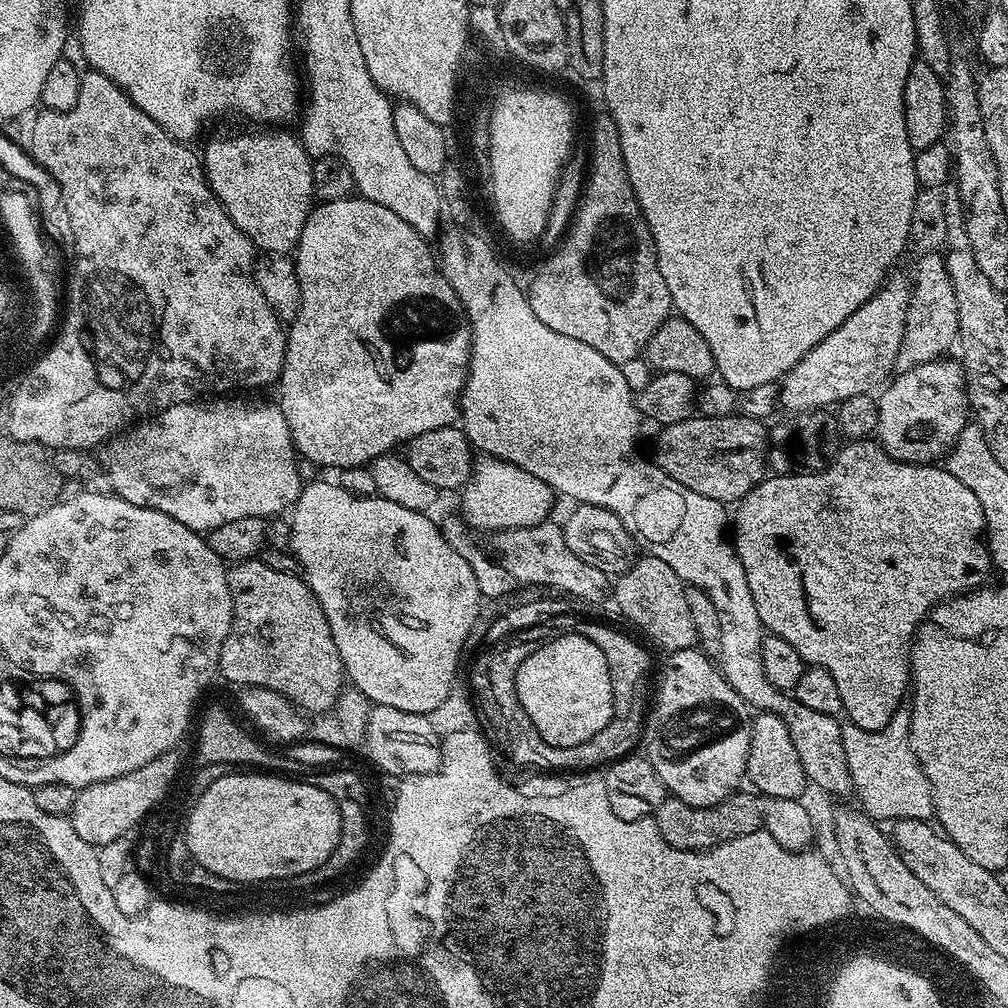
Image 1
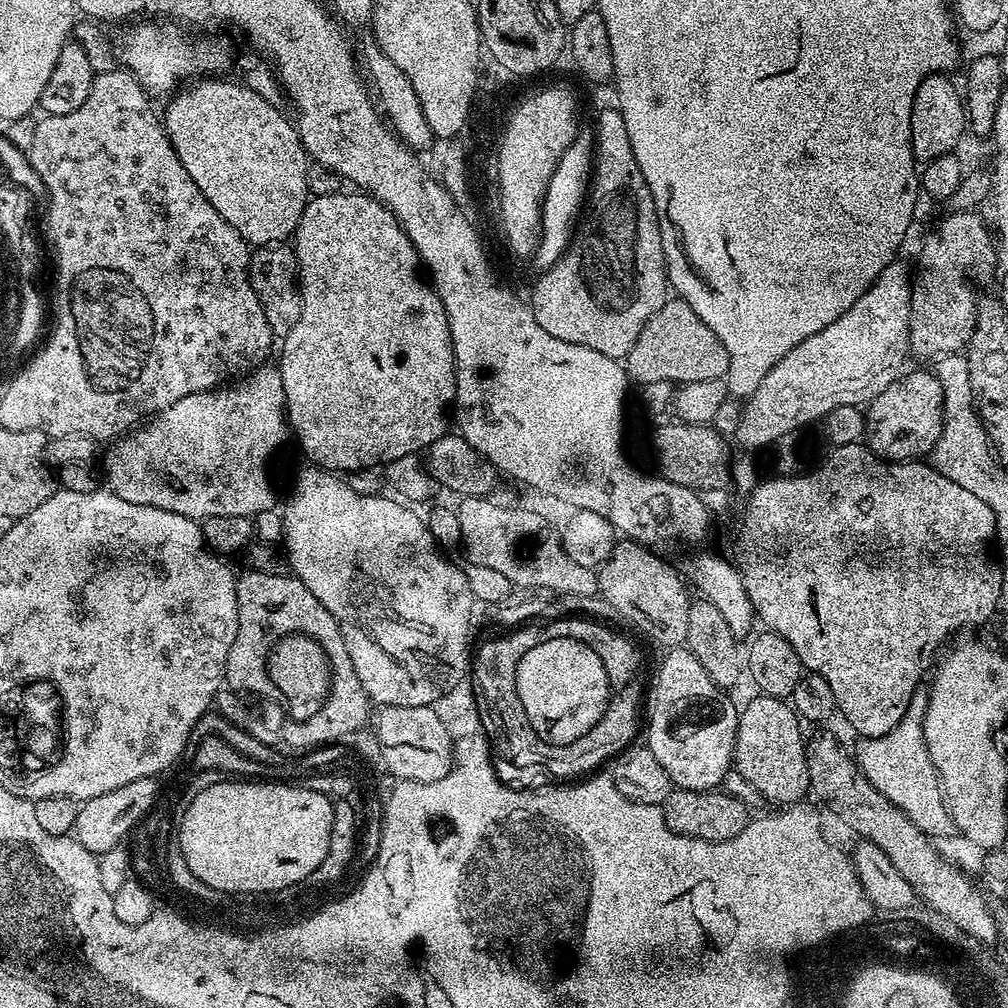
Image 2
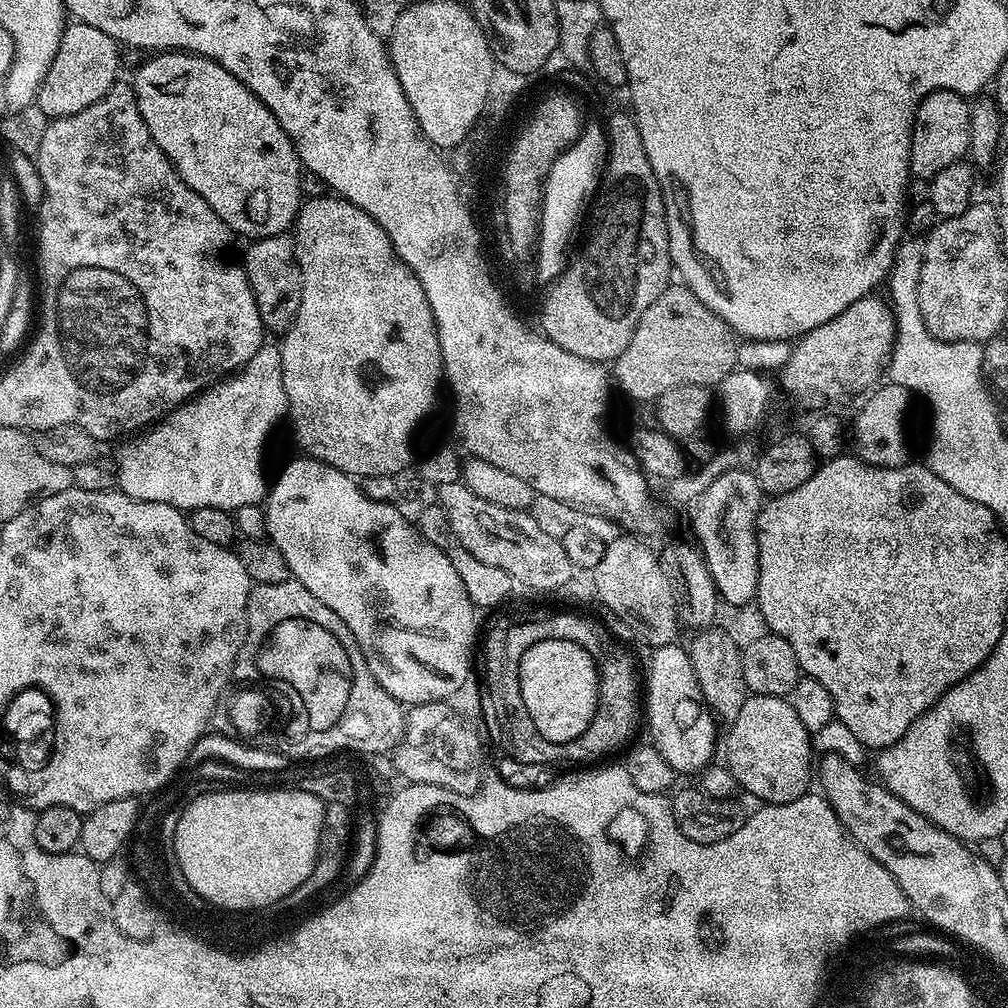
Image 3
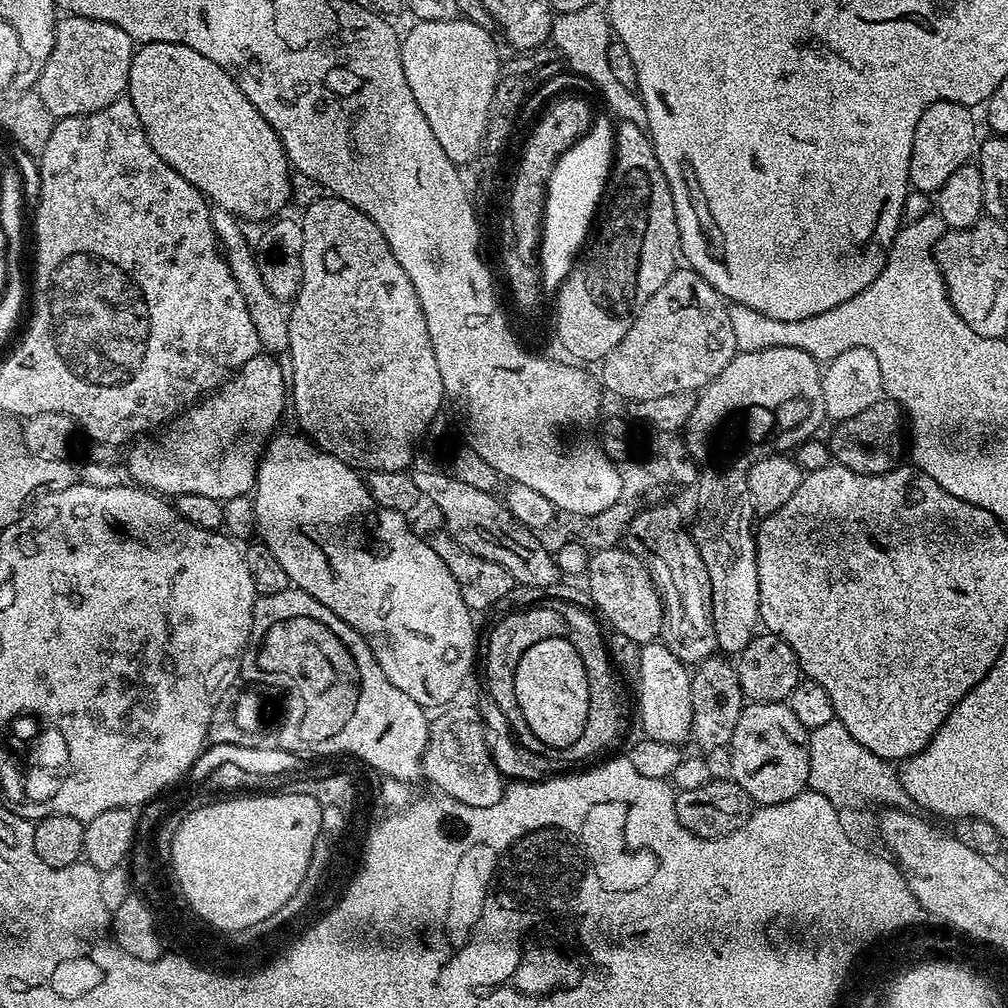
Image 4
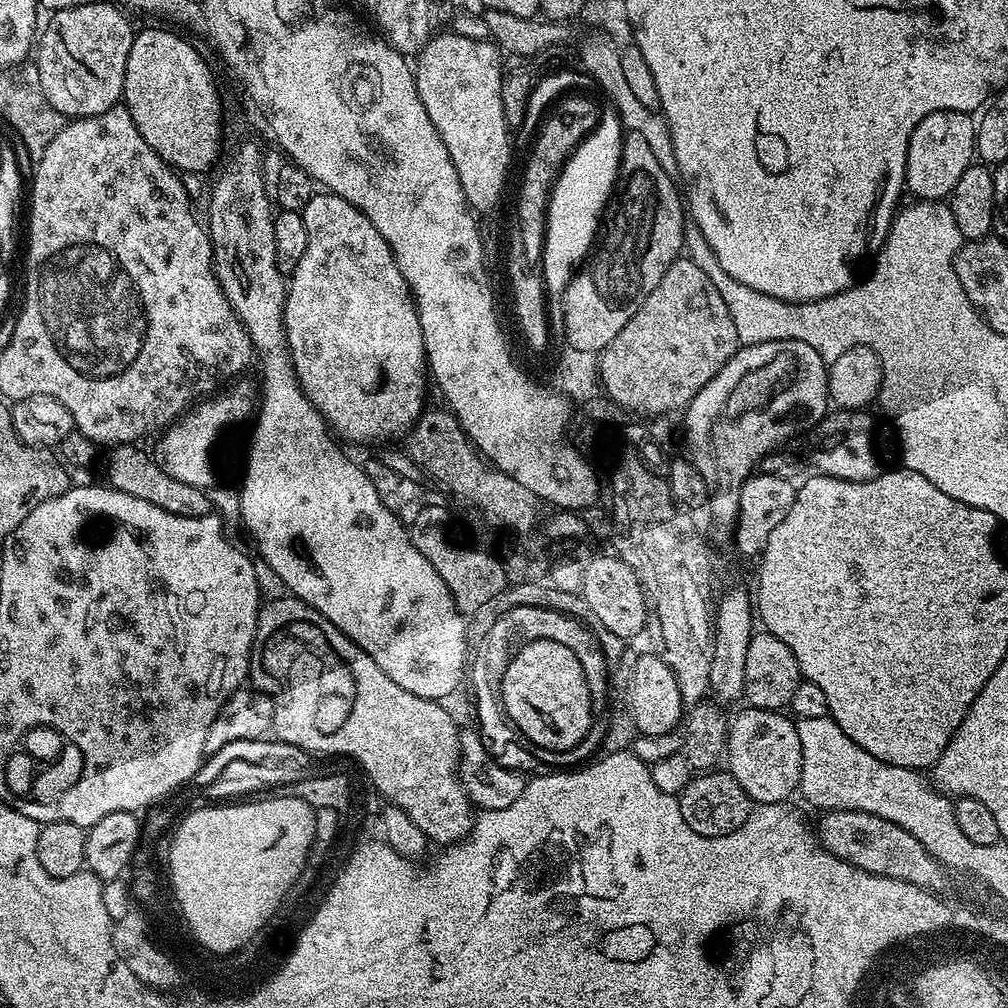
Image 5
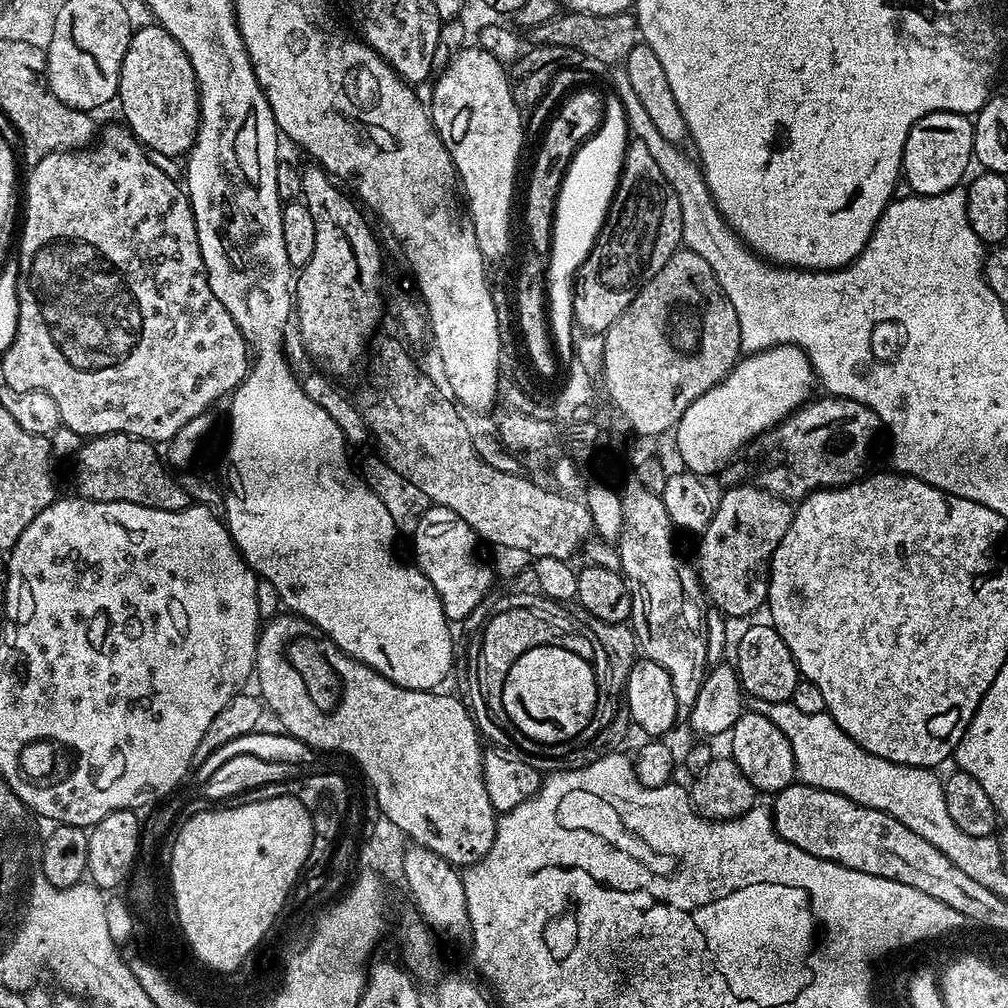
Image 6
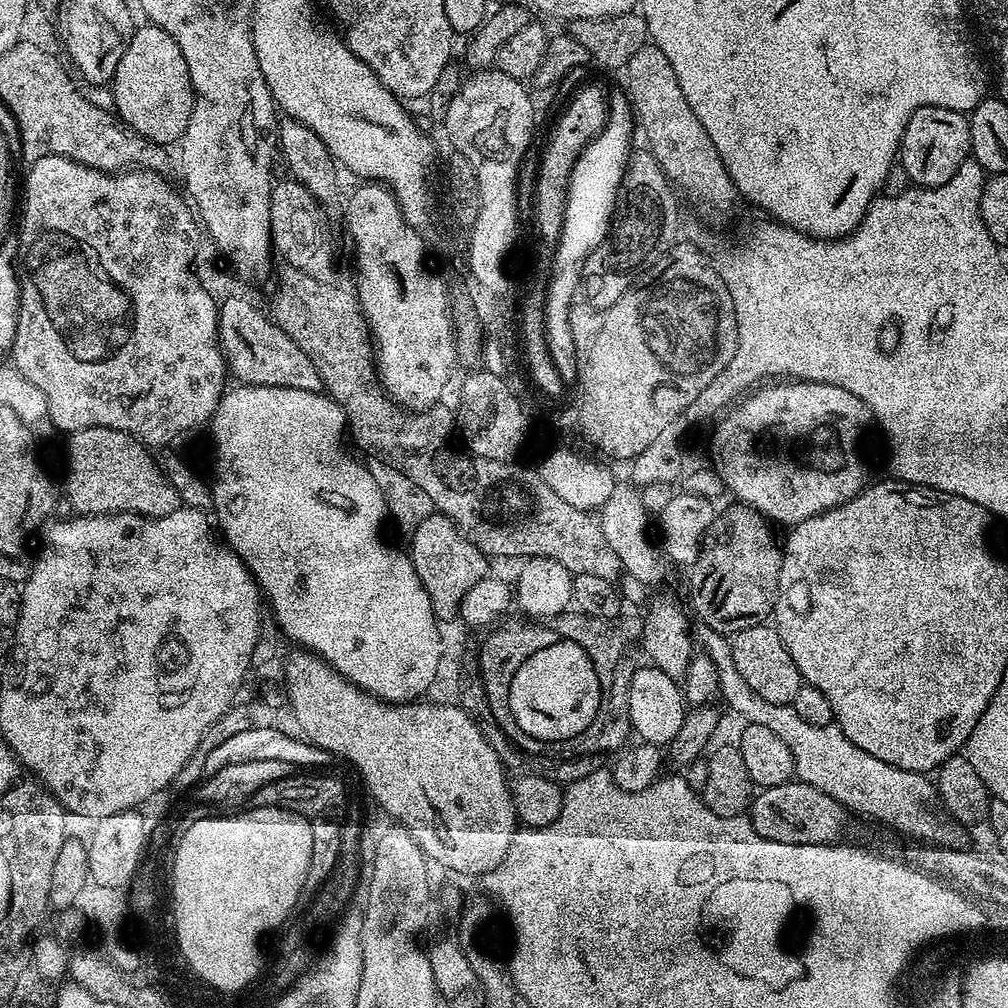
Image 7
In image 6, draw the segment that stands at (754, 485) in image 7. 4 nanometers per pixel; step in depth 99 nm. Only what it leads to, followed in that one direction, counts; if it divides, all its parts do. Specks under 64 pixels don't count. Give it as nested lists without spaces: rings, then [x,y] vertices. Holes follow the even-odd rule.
[[[825,395],[823,399],[813,399],[793,412],[778,427],[770,428],[756,437],[750,451],[756,455],[756,464],[760,467],[759,487],[775,492],[789,502],[799,502],[821,488],[843,488],[846,484],[855,484],[865,475],[868,447],[872,444],[872,435],[875,434],[876,428],[881,427],[879,418],[865,404],[856,400],[829,395]]]

